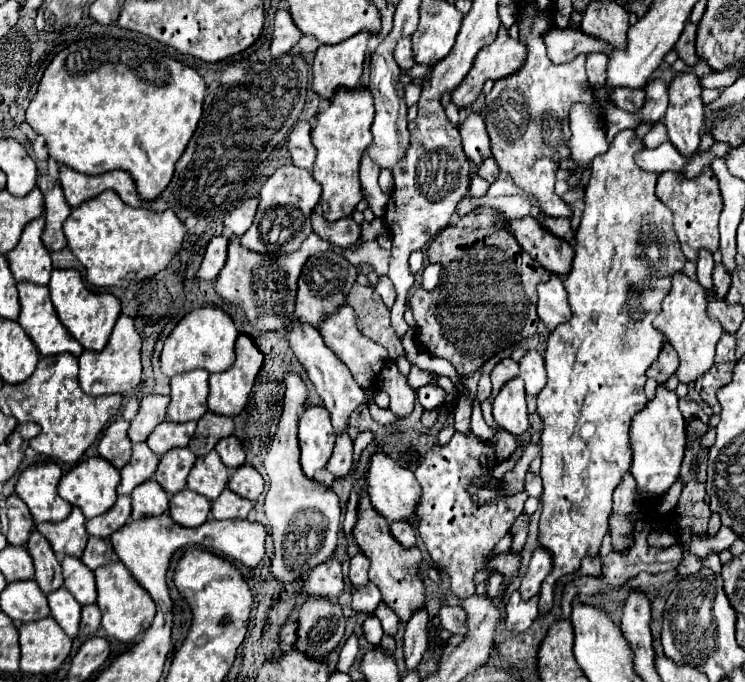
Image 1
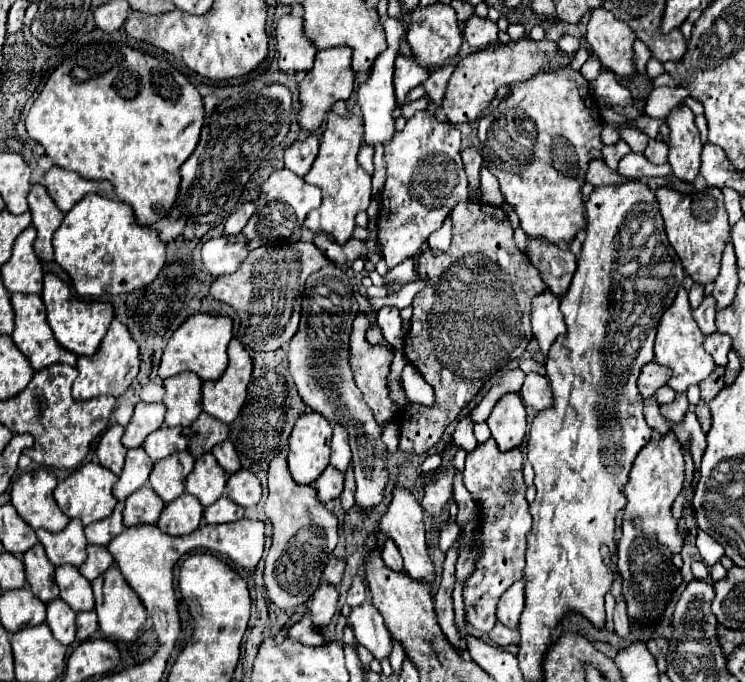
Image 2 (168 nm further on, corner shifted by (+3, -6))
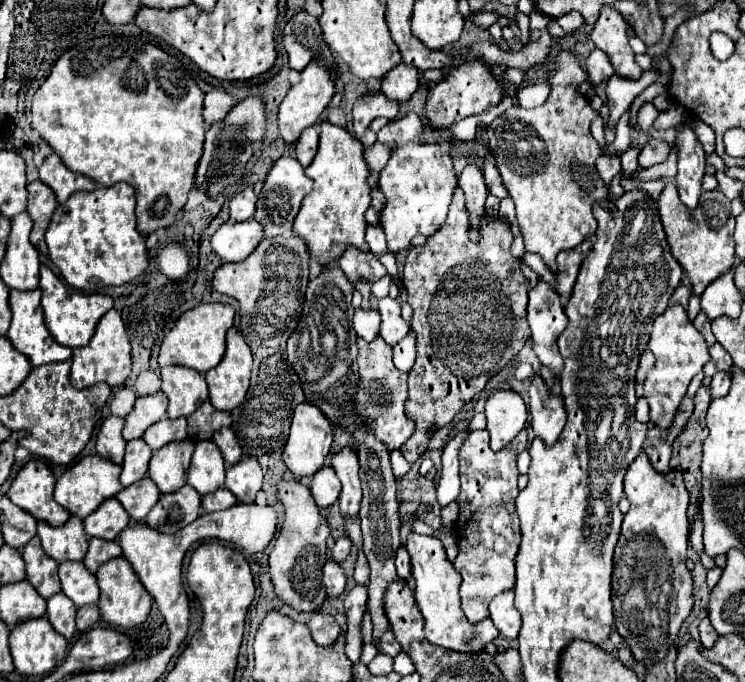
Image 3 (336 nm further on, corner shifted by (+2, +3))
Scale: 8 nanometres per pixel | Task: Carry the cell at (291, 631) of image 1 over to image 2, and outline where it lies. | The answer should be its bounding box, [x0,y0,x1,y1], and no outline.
[289,620,325,646]

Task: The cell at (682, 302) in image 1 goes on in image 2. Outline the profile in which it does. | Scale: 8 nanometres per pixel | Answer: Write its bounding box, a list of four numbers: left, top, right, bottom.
[655,288,715,392]

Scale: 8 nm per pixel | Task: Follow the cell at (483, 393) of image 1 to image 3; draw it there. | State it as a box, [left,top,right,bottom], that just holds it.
[436,431,468,507]

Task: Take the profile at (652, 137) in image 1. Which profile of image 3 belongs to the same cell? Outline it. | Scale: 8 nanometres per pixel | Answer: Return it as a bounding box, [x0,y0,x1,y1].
[640,139,670,167]

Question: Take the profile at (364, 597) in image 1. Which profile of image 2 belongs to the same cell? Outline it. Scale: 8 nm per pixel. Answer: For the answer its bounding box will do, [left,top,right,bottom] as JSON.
[347,600,391,660]

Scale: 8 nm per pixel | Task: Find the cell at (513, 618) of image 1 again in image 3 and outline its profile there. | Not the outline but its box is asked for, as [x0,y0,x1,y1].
[406,533,498,654]

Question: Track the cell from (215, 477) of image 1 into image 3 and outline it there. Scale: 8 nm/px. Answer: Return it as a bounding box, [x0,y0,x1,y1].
[188,441,224,493]

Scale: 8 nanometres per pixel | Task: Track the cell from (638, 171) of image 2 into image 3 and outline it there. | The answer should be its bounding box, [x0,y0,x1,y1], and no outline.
[596,155,620,187]

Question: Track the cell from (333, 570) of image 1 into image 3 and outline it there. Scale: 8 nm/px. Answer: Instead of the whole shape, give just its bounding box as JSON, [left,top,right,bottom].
[332,535,352,563]

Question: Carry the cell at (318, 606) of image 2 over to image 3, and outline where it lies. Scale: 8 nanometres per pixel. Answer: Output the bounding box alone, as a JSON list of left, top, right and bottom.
[324,557,346,597]

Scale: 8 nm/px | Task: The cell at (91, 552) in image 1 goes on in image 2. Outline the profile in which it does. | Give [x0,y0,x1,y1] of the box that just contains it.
[79,546,113,580]

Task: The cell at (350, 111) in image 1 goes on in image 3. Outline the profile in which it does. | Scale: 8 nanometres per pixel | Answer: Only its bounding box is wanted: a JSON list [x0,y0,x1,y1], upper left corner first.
[294,123,370,267]

